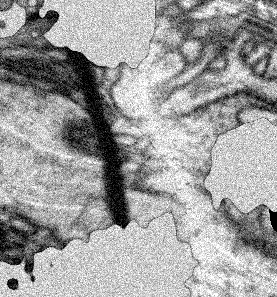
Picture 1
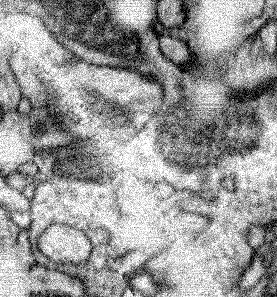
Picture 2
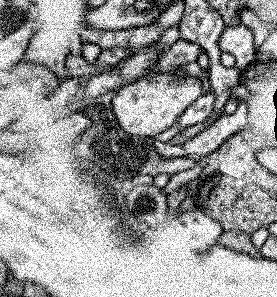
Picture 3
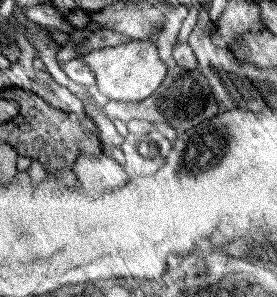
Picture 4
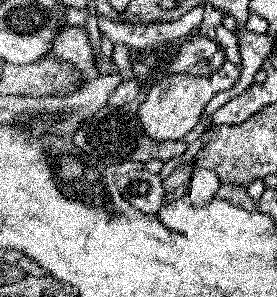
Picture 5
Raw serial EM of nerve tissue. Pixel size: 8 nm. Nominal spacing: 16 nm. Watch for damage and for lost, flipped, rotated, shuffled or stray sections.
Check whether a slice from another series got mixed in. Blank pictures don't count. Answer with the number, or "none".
2

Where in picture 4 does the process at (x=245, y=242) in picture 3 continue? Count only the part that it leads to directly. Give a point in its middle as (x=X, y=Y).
(x=58, y=181)

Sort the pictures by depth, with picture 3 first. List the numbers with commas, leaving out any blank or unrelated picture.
3, 5, 4, 1

